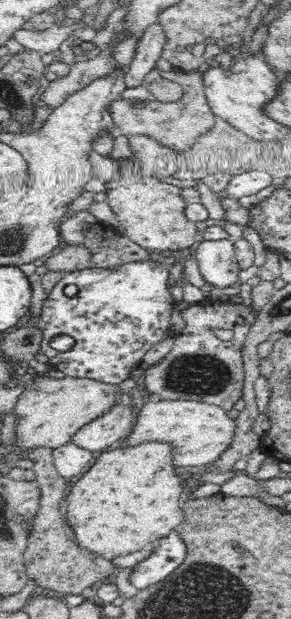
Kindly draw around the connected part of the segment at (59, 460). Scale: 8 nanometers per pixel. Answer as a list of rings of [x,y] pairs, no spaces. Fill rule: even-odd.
[[[73,441],[51,453],[57,472],[67,479],[81,474],[85,468],[90,466],[89,462],[93,459],[91,449],[81,447]]]

